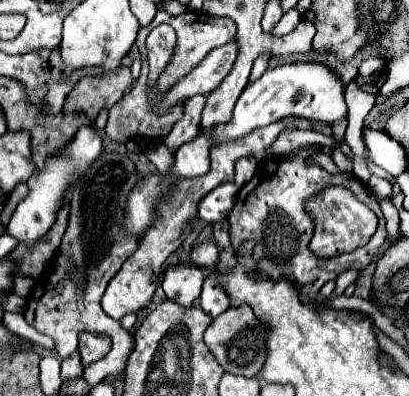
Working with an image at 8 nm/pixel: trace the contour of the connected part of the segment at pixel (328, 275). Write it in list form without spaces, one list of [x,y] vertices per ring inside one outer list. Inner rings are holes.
[[[300,151],[300,155],[294,159],[268,159],[268,163],[262,163],[256,177],[246,187],[240,189],[236,203],[228,215],[230,239],[234,249],[242,249],[242,243],[254,241],[252,259],[260,267],[258,269],[260,275],[266,275],[266,279],[272,281],[288,279],[300,291],[302,303],[314,303],[322,285],[328,283],[330,279],[336,279],[340,273],[348,269],[368,267],[386,241],[380,203],[374,195],[368,193],[366,185],[352,173],[344,171],[338,175],[330,175],[320,165],[306,165],[304,161],[310,155],[312,151]],[[332,185],[344,185],[350,191],[358,191],[358,199],[378,215],[378,231],[364,247],[358,247],[352,253],[344,253],[334,259],[320,259],[308,249],[308,243],[314,235],[314,219],[306,213],[306,201],[320,195],[320,191]]]

